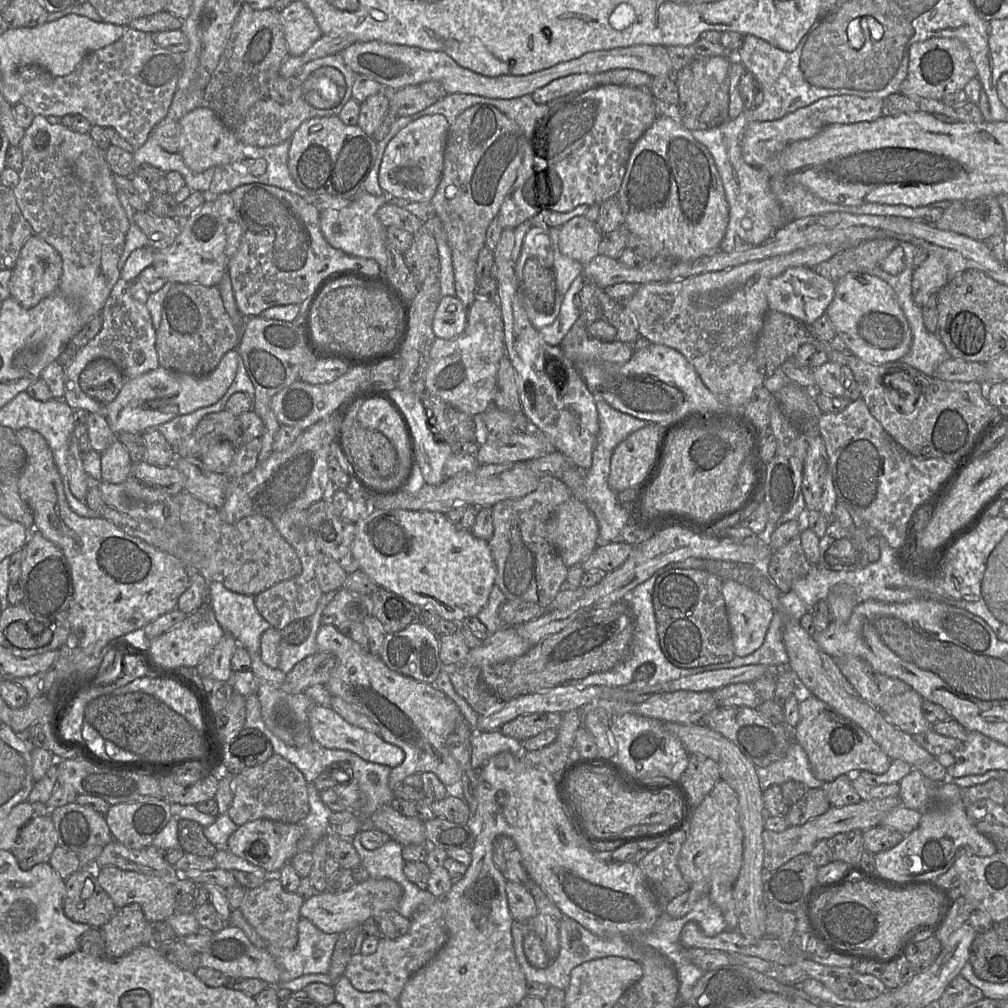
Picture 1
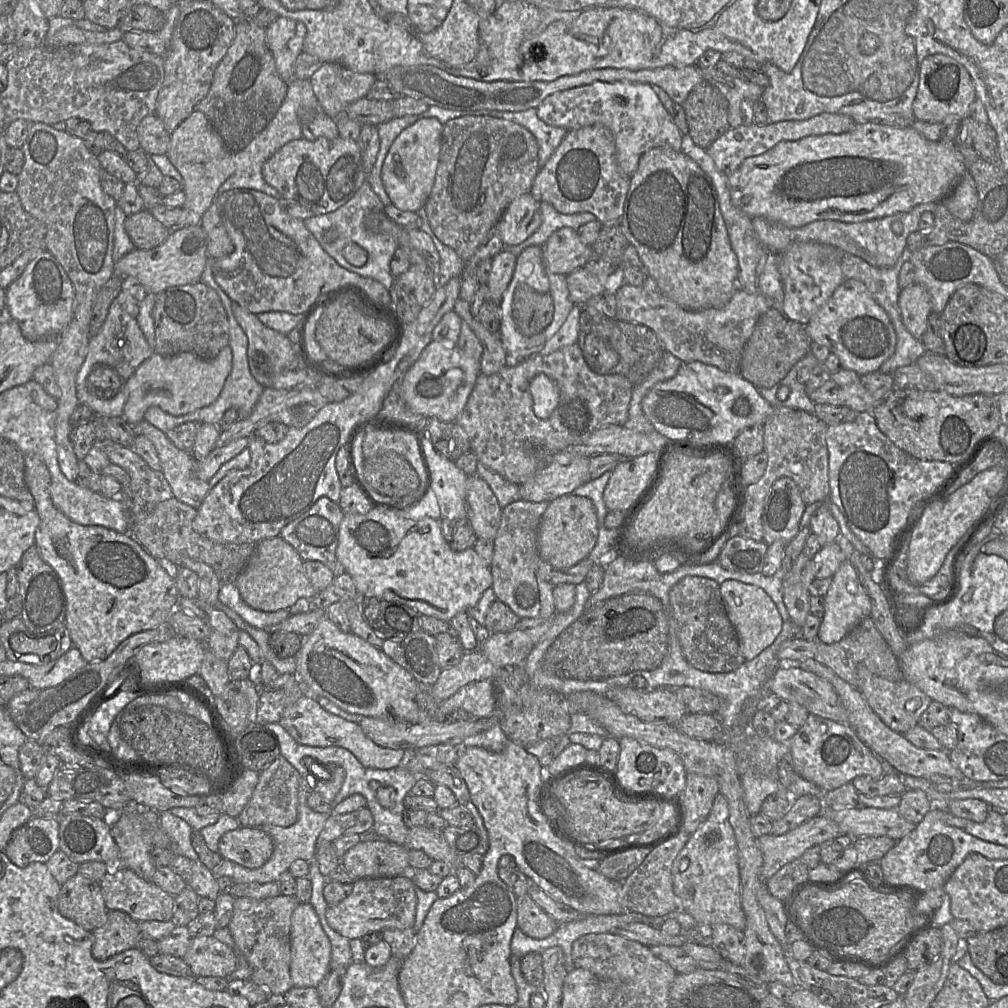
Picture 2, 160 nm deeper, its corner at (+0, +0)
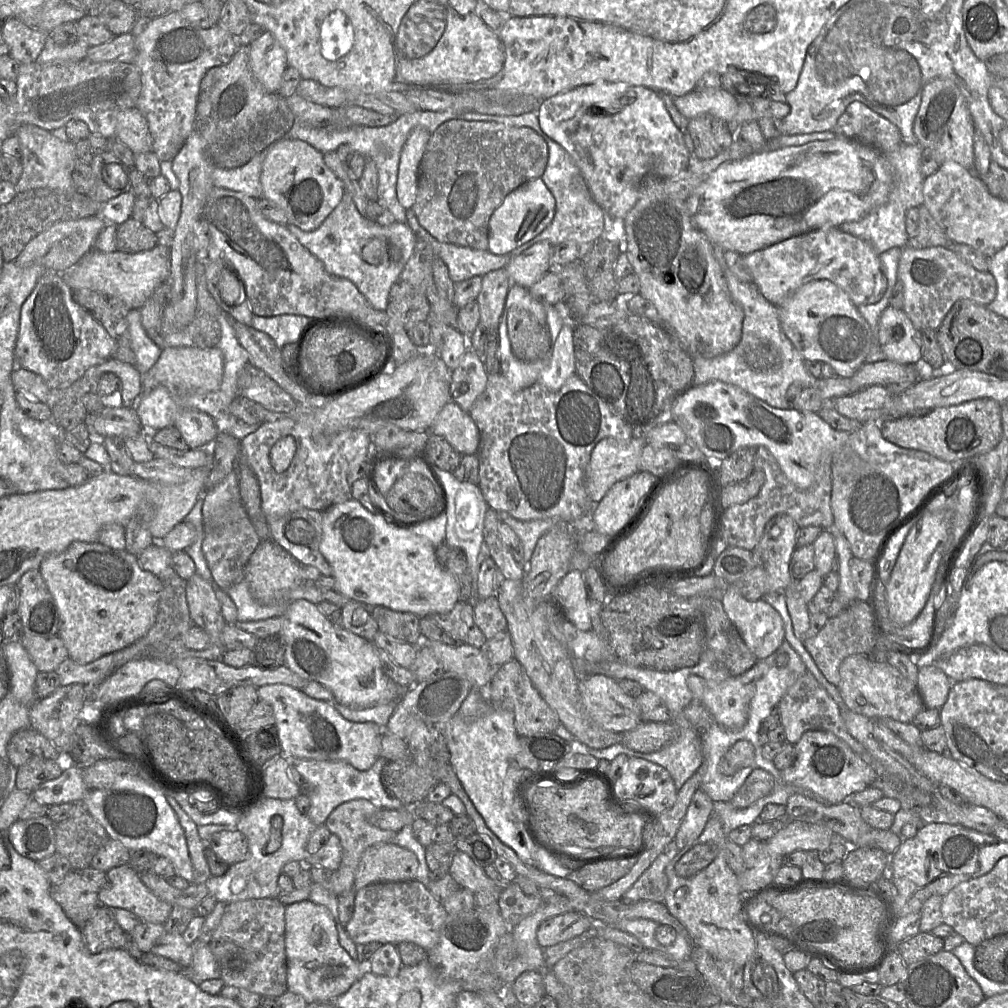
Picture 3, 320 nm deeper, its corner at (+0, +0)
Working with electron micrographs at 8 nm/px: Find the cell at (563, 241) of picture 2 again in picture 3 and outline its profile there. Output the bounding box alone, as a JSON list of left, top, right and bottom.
[505,241,553,287]

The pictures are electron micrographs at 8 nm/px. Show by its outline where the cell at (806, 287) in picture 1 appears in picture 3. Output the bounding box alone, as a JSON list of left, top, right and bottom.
[743,226,887,307]

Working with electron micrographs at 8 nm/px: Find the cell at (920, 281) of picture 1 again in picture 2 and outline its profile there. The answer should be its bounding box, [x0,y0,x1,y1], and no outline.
[898,283,932,340]

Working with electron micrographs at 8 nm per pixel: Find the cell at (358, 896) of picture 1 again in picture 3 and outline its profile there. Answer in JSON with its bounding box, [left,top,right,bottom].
[344,880,447,951]

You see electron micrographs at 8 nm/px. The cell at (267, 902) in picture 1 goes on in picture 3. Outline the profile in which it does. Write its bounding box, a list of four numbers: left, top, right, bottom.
[209,898,287,998]

